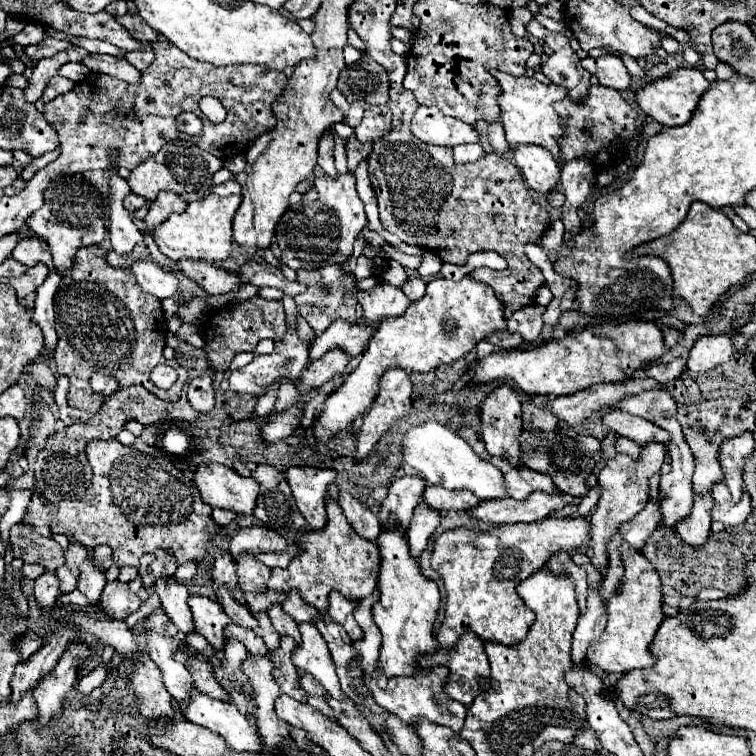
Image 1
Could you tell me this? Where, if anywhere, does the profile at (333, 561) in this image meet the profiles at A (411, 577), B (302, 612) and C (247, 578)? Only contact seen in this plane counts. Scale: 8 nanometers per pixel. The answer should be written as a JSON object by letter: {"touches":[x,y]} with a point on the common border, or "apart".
{"A":{"touches":[379,564]},"B":{"touches":[303,598]},"C":{"touches":[268,579]}}

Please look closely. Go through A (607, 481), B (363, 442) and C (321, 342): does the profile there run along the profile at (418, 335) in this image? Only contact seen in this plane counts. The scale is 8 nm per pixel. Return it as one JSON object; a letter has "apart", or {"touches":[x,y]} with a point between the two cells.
{"A":"apart","B":{"touches":[378,384]},"C":{"touches":[370,340]}}

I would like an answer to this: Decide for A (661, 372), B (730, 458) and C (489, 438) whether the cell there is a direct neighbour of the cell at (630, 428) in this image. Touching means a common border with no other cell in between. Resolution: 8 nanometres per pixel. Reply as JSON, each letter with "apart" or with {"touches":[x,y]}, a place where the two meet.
{"A":"apart","B":"apart","C":"apart"}

